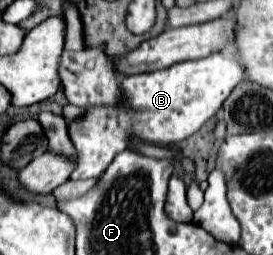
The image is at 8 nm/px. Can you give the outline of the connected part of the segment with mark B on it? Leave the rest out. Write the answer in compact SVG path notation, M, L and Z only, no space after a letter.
M234 51L224 53L212 53L204 59L196 61L182 61L176 63L168 69L162 71L152 71L152 73L142 73L142 75L130 75L120 79L120 85L124 87L124 97L128 99L128 111L112 111L112 107L86 107L84 115L68 125L68 135L70 141L74 143L74 149L78 153L78 165L76 171L72 173L72 179L90 179L90 177L100 177L112 159L128 149L130 139L136 135L144 143L154 143L154 145L170 145L176 141L184 141L186 137L194 135L224 103L224 99L230 95L230 91L244 79L244 69L238 63L238 57Z

